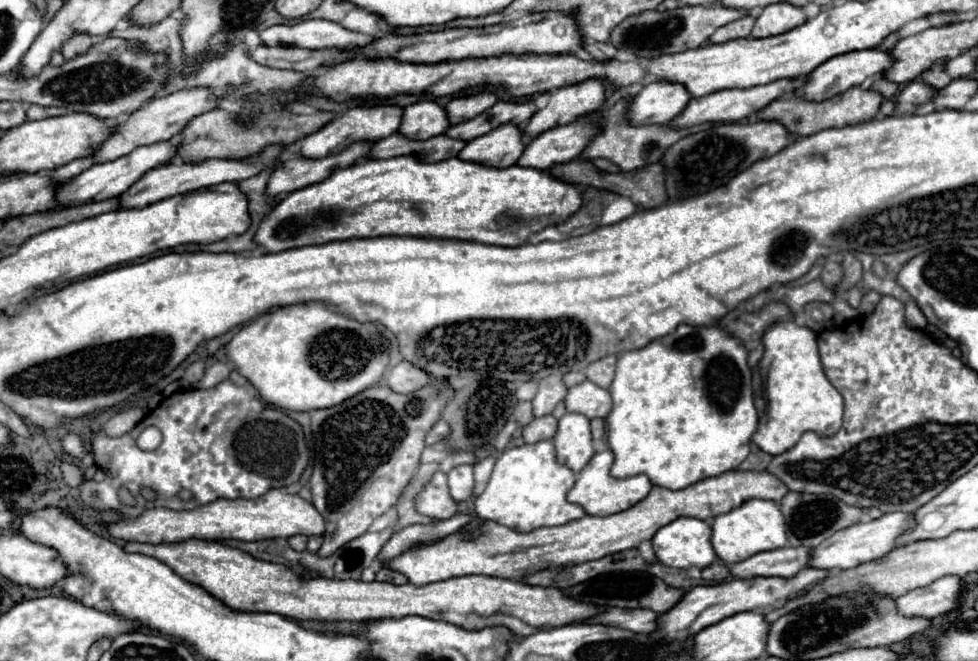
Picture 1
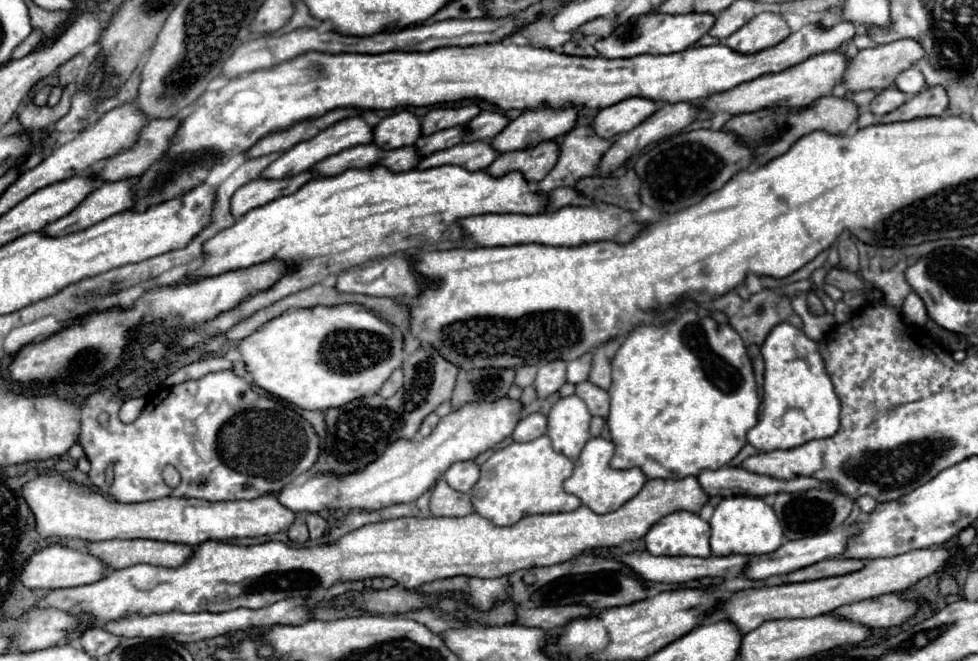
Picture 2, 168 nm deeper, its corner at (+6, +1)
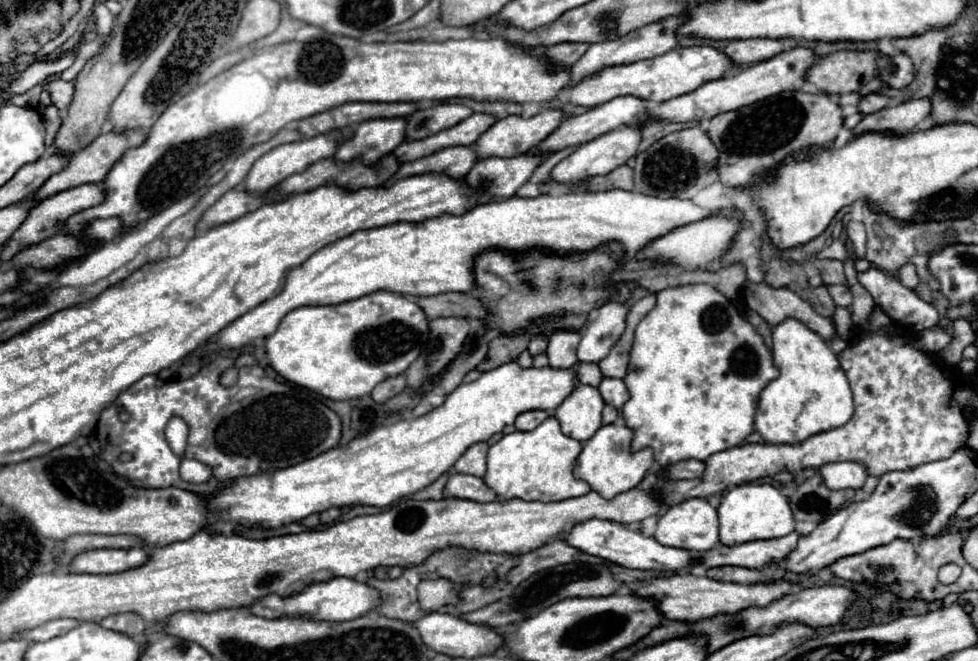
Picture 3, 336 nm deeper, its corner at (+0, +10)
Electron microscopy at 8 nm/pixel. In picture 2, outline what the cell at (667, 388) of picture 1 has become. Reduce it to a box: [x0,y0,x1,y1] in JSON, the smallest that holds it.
[606,310,758,480]

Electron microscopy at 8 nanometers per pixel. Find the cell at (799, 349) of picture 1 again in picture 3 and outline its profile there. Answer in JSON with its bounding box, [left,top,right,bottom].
[756,319,854,445]

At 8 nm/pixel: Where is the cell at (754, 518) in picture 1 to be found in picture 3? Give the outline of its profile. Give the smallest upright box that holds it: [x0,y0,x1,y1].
[718,483,796,545]

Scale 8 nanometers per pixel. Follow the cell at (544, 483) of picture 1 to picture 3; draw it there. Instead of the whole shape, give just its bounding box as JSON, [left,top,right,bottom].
[484,417,590,501]

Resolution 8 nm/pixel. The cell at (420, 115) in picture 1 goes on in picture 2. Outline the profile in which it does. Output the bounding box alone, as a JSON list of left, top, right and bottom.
[374,110,422,150]

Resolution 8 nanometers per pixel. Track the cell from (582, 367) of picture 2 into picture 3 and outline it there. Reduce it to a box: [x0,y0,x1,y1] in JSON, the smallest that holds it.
[578,301,628,363]

